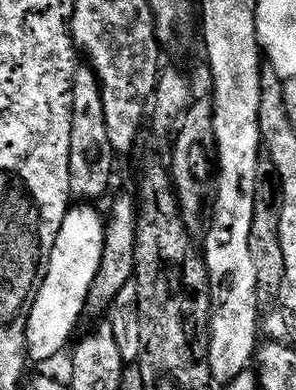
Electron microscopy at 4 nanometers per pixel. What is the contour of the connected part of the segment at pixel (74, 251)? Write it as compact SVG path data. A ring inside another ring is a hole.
M93 206L70 207L63 218L59 234L53 243L49 262L44 269L41 283L27 309L25 350L30 361L49 360L65 348L73 336L73 327L86 311L89 291L99 274L104 254L106 221L101 220Z

